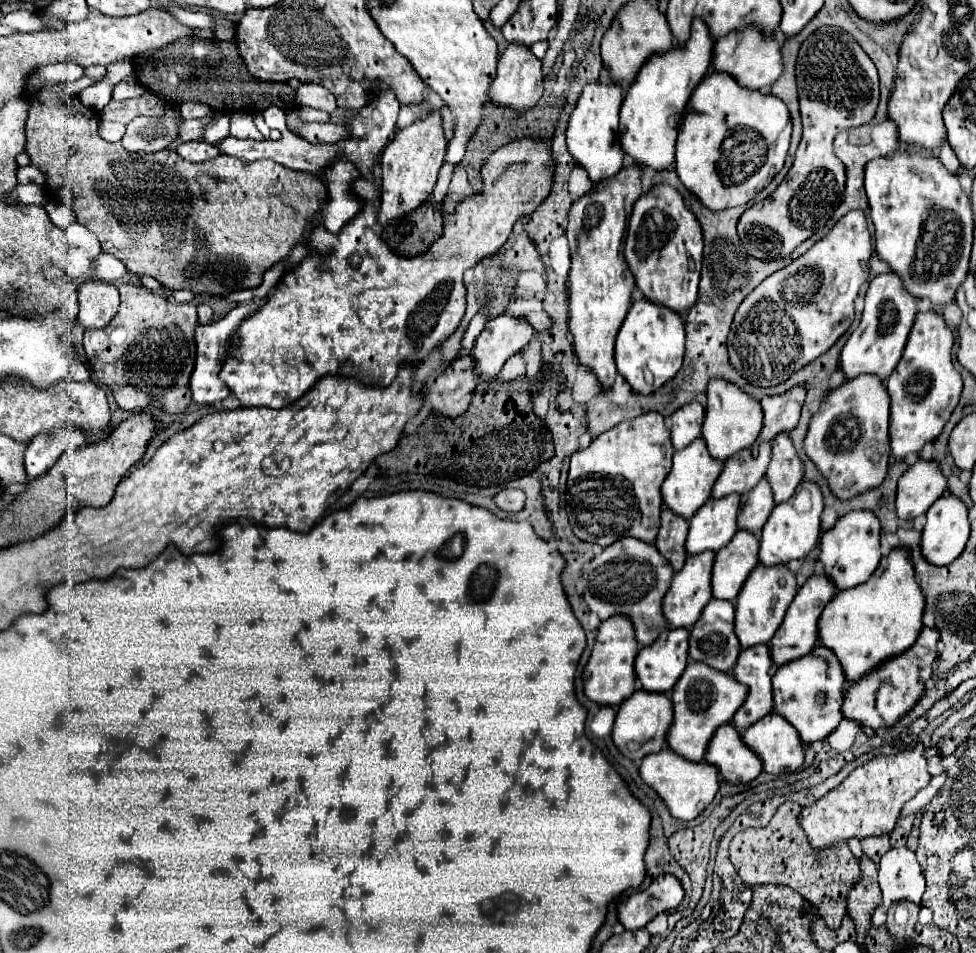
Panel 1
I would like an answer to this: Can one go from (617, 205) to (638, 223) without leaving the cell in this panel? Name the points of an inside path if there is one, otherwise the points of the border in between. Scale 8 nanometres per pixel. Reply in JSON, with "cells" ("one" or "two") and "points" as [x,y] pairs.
{"cells":"two","points":[[636,286],[635,277],[632,275],[631,270],[629,270],[629,265],[624,255],[624,243],[633,206],[642,196]]}

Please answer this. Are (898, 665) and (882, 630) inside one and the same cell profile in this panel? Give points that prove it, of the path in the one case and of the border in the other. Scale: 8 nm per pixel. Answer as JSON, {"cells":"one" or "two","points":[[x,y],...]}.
{"cells":"two","points":[[847,684],[855,683],[865,674],[880,666],[886,659],[901,655],[905,650],[911,648],[924,627]]}

